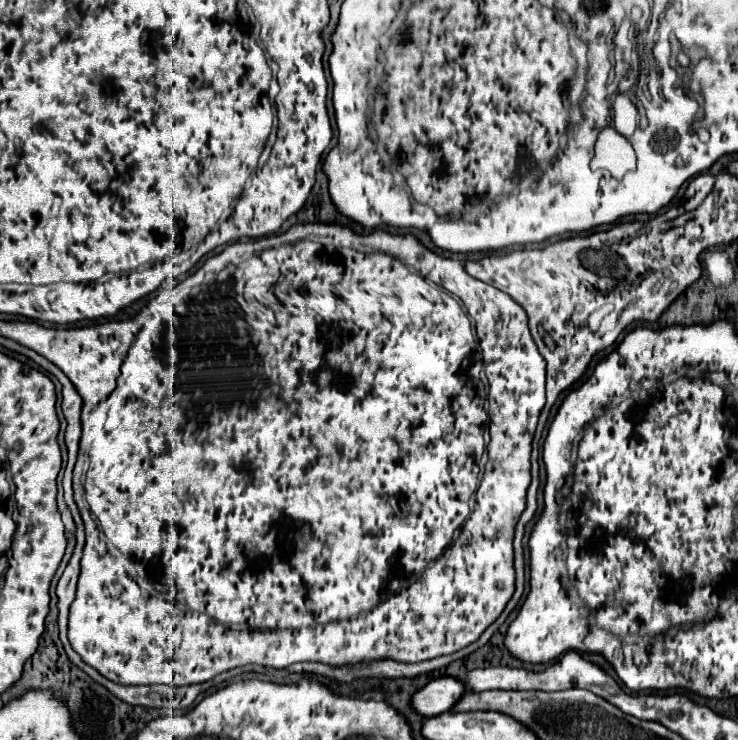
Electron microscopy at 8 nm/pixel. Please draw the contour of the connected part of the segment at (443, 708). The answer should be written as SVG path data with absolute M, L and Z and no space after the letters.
M450 676L430 680L424 688L420 688L412 696L412 710L418 712L424 718L438 716L442 712L448 712L452 704L464 694L464 686L460 680L454 680Z

